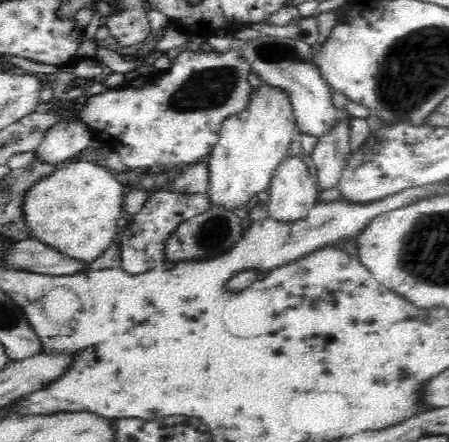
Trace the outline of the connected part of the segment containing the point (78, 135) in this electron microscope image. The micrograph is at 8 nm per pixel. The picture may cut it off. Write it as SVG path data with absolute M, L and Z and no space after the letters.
M63 121L51 126L35 149L35 158L46 164L68 162L91 144L93 130L84 122Z

